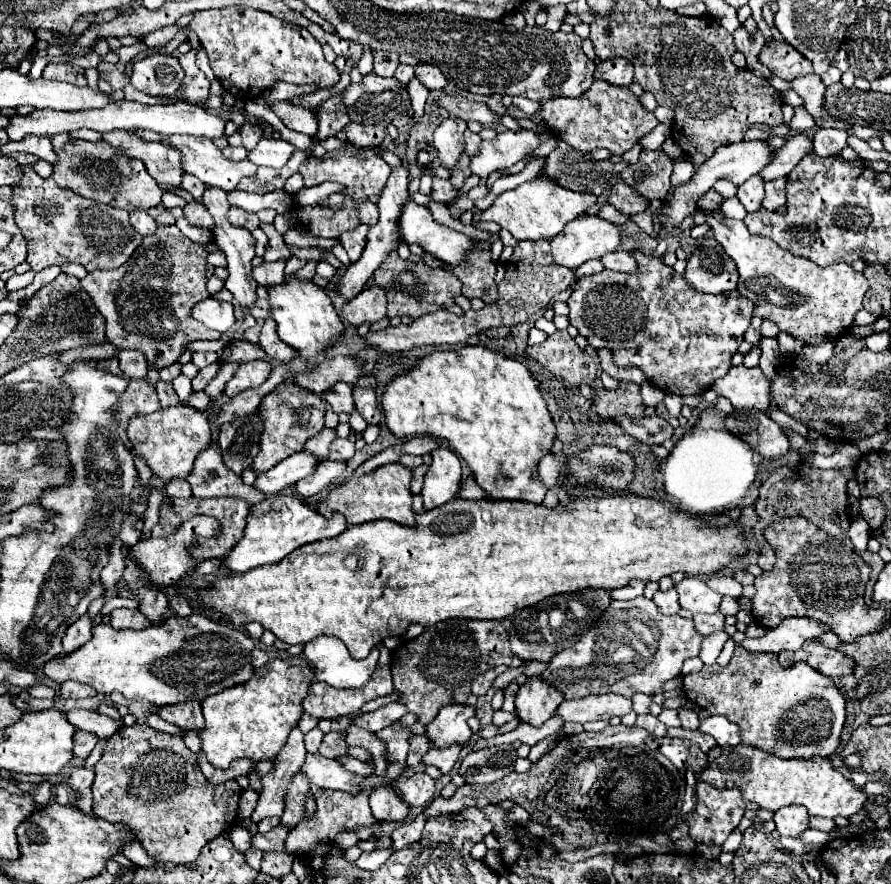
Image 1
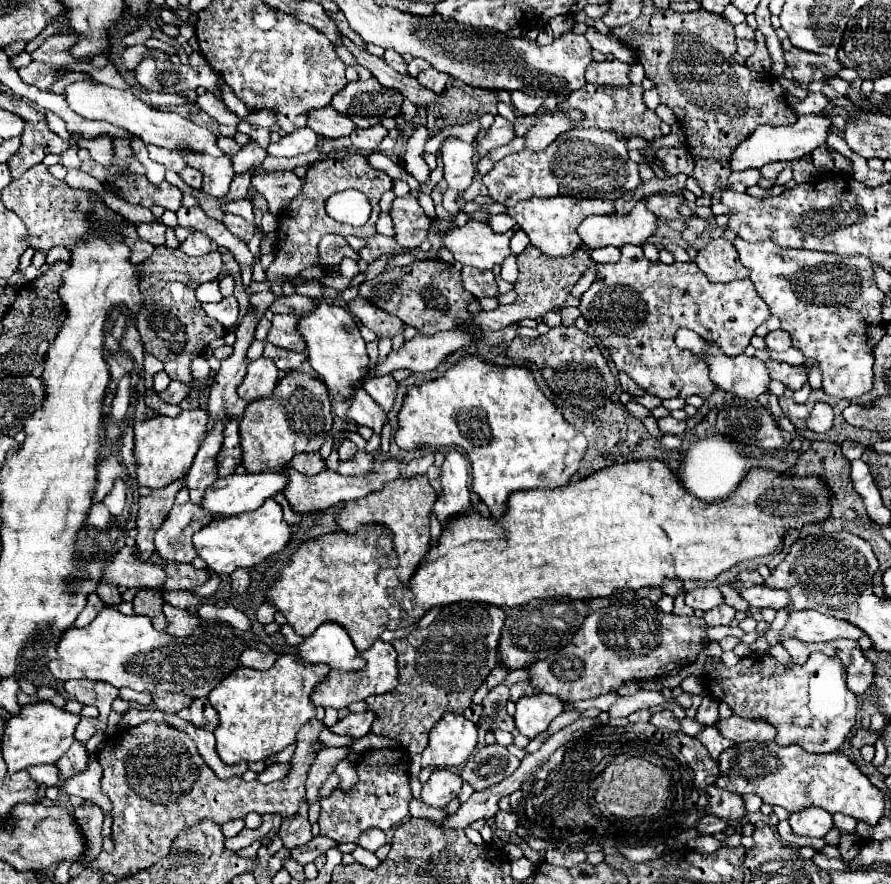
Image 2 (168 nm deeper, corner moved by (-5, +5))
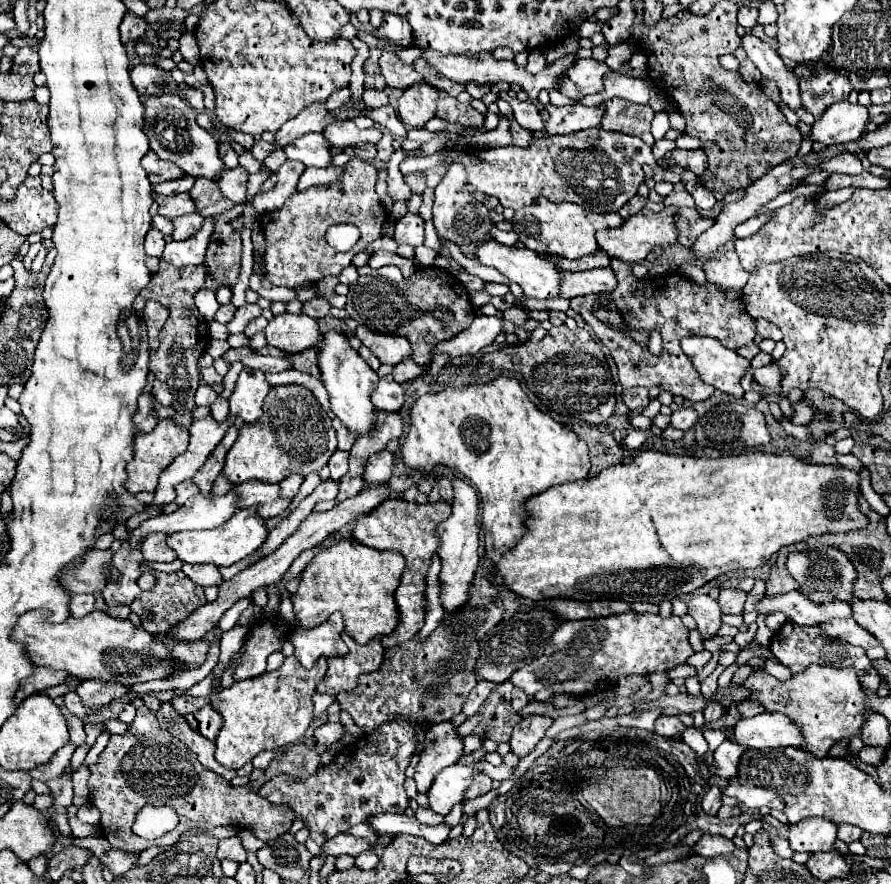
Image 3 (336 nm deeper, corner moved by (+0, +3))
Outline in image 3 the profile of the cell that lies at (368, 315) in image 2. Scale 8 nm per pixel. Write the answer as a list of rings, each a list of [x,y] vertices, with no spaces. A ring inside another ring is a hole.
[[[357,327],[357,339],[383,363],[395,367],[403,359],[411,357],[411,347],[407,339],[393,337],[393,335],[377,335],[373,331],[367,331],[367,327]]]

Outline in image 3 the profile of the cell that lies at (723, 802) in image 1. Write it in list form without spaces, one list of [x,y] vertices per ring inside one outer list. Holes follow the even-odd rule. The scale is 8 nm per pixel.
[[[711,787],[703,797],[703,811],[707,815],[717,815],[719,807],[721,807],[721,789],[719,787]]]

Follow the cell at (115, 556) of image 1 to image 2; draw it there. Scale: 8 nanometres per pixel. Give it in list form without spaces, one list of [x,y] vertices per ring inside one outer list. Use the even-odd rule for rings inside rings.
[[[102,581],[100,583],[100,589],[96,589],[96,593],[100,595],[100,599],[106,603],[106,605],[114,605],[114,603],[120,603],[120,593],[118,593],[118,585],[114,583],[106,583]]]

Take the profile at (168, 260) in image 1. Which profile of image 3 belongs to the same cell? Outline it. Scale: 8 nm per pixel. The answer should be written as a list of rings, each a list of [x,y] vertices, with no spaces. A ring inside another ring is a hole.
[[[161,261],[161,269],[155,277],[151,277],[151,281],[147,283],[145,289],[139,291],[141,297],[145,299],[153,299],[159,301],[161,305],[165,305],[171,315],[167,319],[167,323],[163,325],[163,329],[159,331],[159,349],[151,355],[149,361],[149,369],[155,373],[155,377],[159,381],[163,381],[173,395],[173,403],[171,407],[175,409],[173,413],[173,423],[177,423],[179,427],[189,429],[193,419],[193,409],[195,409],[195,391],[199,387],[199,367],[197,367],[197,359],[199,355],[207,349],[209,345],[209,335],[207,335],[207,321],[199,315],[195,303],[193,303],[193,295],[203,287],[207,277],[207,271],[203,265],[199,267],[187,267],[187,271],[175,271],[175,267],[169,267],[167,263]]]

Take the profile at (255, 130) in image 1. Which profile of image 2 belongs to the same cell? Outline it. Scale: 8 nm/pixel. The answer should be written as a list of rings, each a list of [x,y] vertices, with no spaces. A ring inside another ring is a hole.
[[[250,139],[240,149],[240,153],[232,157],[234,173],[244,173],[244,169],[254,169],[256,165],[260,165],[260,161],[264,161],[264,157],[266,157],[266,149],[256,139]]]

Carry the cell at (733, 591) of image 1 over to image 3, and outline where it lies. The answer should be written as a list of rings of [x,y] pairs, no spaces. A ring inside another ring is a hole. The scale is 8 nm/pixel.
[[[791,591],[777,597],[765,597],[757,603],[759,613],[785,613],[791,621],[797,625],[819,625],[833,617],[851,617],[851,605],[843,603],[839,599],[833,599],[829,603],[815,603],[809,601],[799,591]]]

